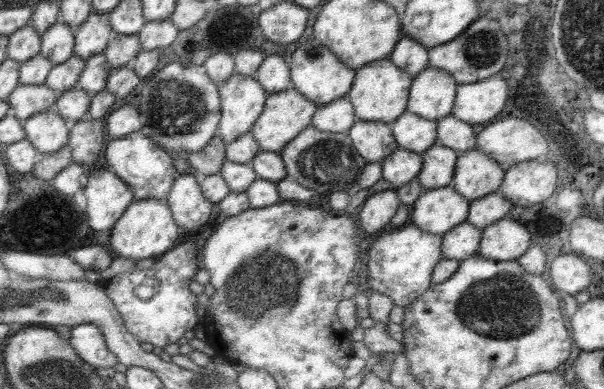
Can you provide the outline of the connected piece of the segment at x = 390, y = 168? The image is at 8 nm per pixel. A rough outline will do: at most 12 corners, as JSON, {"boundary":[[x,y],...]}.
{"boundary":[[397,148],[381,163],[383,180],[399,189],[423,169],[417,152]]}

